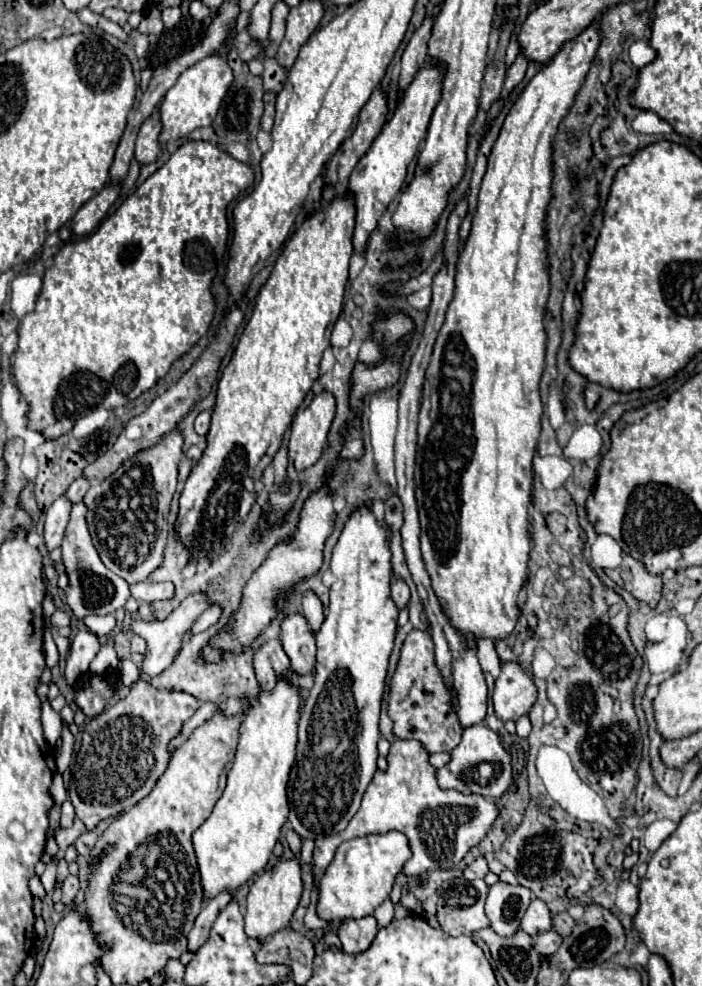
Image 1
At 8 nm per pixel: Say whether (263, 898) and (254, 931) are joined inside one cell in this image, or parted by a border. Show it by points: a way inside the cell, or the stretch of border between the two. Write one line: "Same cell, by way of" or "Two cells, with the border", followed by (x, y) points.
Same cell, by way of (267, 915)

